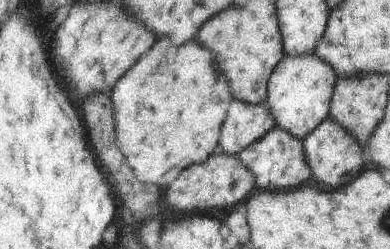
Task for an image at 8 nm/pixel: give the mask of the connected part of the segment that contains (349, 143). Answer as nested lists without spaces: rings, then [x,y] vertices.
[[[331,118],[322,122],[313,133],[302,140],[303,152],[306,154],[307,162],[310,162],[311,170],[315,179],[313,183],[326,189],[339,189],[350,185],[361,172],[364,159],[362,146],[337,122]]]

